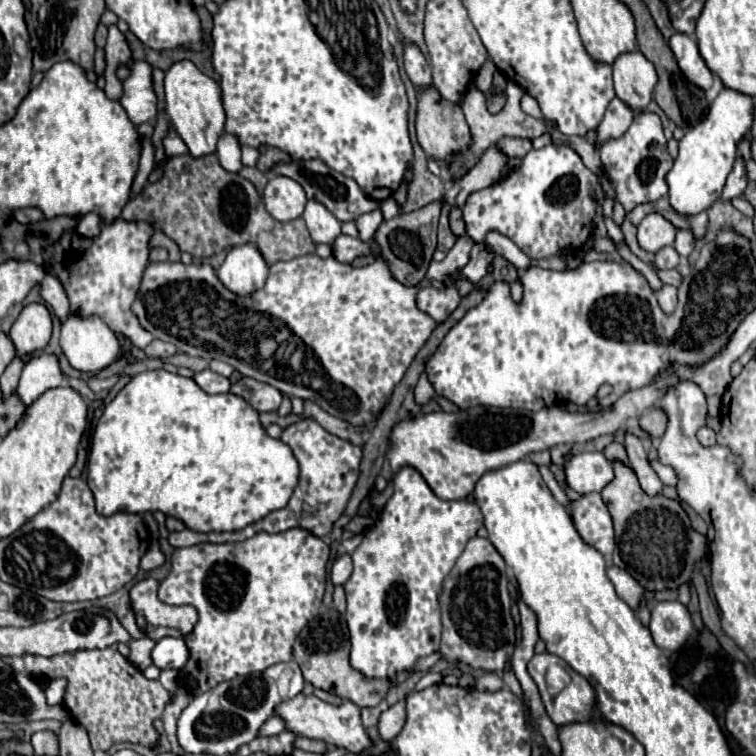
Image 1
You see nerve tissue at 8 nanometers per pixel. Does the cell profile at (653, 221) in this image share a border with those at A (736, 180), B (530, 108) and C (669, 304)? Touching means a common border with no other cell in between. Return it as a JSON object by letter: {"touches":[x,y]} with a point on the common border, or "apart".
{"A":"apart","B":"apart","C":"apart"}

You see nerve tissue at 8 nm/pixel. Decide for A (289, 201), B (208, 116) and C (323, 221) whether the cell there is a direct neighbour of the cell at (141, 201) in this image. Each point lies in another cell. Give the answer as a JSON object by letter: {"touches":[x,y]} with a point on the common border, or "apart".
{"A":{"touches":[274,217]},"B":{"touches":[206,156]},"C":{"touches":[308,231]}}

